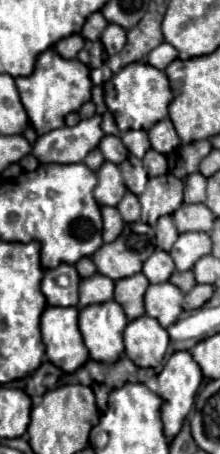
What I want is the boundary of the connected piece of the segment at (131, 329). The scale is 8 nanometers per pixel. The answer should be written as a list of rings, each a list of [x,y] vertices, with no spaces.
[[[150,316],[130,320],[124,330],[124,354],[140,368],[160,366],[168,348],[168,332]]]

